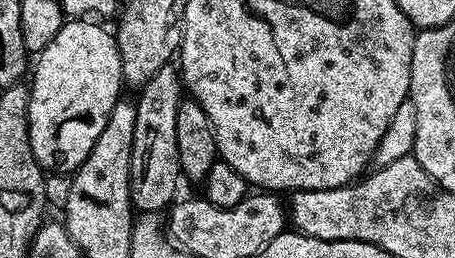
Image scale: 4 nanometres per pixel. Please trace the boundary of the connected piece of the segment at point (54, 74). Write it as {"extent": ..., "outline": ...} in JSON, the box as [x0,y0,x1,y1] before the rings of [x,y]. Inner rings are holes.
{"extent":[28,19,124,174],"outline":[[[70,19],[63,24],[61,31],[56,35],[56,39],[52,39],[52,43],[48,43],[48,47],[44,47],[42,53],[37,54],[36,61],[38,66],[33,66],[32,77],[34,73],[34,82],[29,82],[30,106],[28,107],[28,123],[30,124],[30,142],[32,143],[32,151],[36,155],[36,159],[42,165],[43,170],[51,171],[55,169],[58,173],[73,174],[75,169],[79,169],[84,163],[84,159],[88,159],[88,155],[92,151],[92,147],[96,143],[96,139],[100,139],[100,131],[104,131],[104,123],[108,123],[112,107],[123,96],[124,82],[122,80],[122,64],[120,63],[120,51],[118,50],[118,42],[115,34],[110,33],[106,29],[101,29],[93,20],[90,19]]]}

